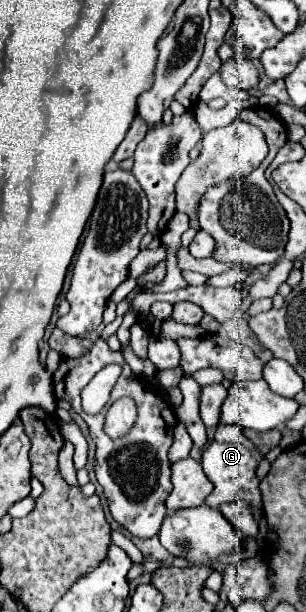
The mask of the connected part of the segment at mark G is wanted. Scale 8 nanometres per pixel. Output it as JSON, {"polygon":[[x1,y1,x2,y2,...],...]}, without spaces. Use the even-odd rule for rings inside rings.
{"polygon":[[219,424,215,430,215,440,207,446,201,460,207,478,215,486,213,492,205,498,205,504,211,508,219,508,225,502,237,502,239,498,243,498,245,504,261,508,261,490,259,490,259,480,255,476,259,462,261,462,261,454,257,452,257,448,253,448,251,440,243,434,241,426]]}

